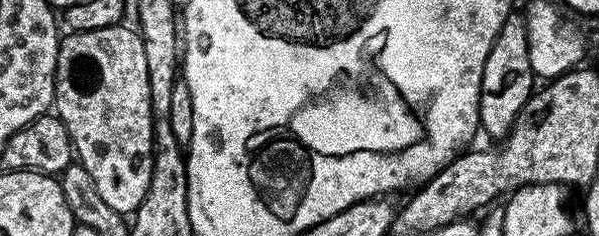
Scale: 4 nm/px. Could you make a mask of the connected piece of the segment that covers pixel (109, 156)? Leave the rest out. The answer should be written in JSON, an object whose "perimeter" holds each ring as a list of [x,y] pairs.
{"perimeter":[[[129,25],[66,34],[62,38],[57,58],[57,88],[53,98],[55,113],[61,118],[63,125],[67,125],[67,133],[73,142],[76,158],[87,169],[87,173],[91,173],[95,189],[99,189],[103,201],[107,201],[111,209],[129,217],[145,200],[151,185],[155,150],[155,116],[143,41],[132,26],[129,26],[131,28],[125,26]]]}

